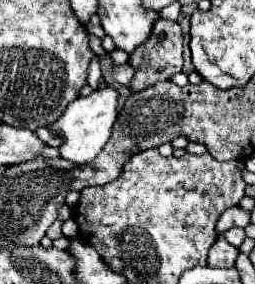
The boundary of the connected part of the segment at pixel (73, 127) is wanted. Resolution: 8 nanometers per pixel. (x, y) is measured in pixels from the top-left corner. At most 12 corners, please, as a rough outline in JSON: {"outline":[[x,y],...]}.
{"outline":[[106,85],[78,97],[52,131],[62,159],[90,163],[112,135],[118,97]]}

